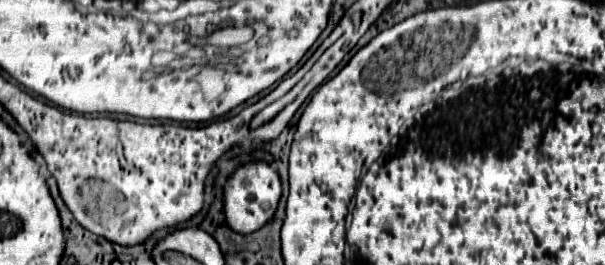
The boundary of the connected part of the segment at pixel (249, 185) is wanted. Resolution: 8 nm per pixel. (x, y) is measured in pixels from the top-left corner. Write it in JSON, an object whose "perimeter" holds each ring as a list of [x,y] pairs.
{"perimeter":[[[256,162],[238,168],[228,180],[224,196],[224,212],[228,224],[234,228],[234,232],[256,232],[258,228],[262,228],[262,224],[266,224],[274,216],[280,194],[282,194],[280,178],[270,164]]]}

